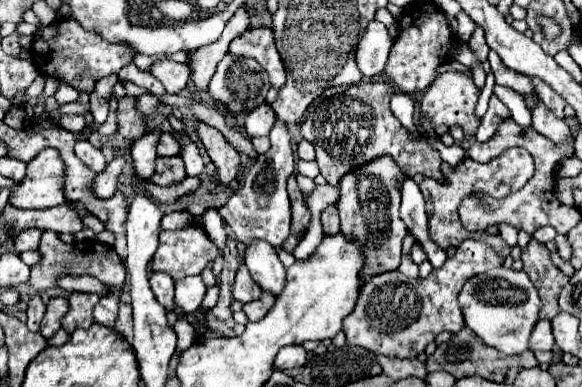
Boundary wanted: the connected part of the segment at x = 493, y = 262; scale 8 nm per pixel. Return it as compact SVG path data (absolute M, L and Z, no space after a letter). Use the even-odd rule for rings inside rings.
M467 239L441 269L433 269L425 279L409 279L399 271L387 271L369 279L361 287L357 307L343 319L347 345L359 345L373 353L399 359L413 359L421 355L441 331L457 333L465 325L457 305L457 293L463 283L473 275L501 267L501 263L503 257L499 257L491 247L481 241Z

